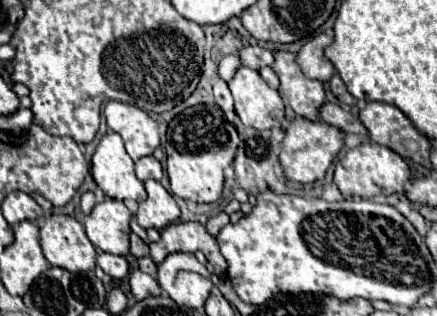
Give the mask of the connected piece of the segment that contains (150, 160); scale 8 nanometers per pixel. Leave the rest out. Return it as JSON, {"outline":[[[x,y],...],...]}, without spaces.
{"outline":[[[145,156],[145,158],[139,158],[139,160],[135,162],[135,174],[137,174],[137,178],[139,178],[141,182],[145,182],[145,180],[149,180],[149,178],[161,180],[163,168],[161,168],[161,164],[159,164],[153,156]]]}

